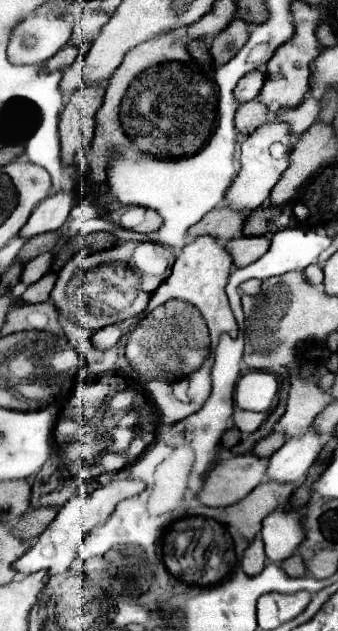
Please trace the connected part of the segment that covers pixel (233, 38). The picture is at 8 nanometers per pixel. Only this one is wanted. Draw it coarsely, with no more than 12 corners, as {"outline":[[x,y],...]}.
{"outline":[[232,19],[212,41],[210,53],[220,67],[248,39],[246,23]]}

